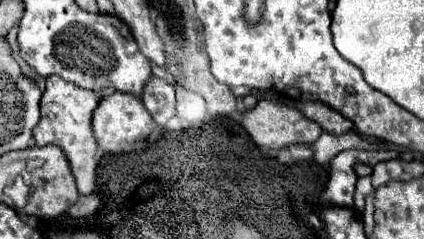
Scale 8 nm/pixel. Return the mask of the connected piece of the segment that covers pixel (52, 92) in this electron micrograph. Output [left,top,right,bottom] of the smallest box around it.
[33,75,99,195]

